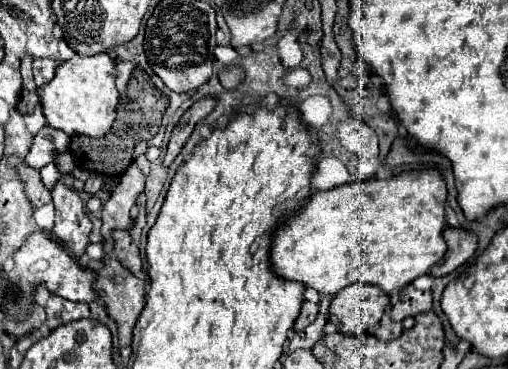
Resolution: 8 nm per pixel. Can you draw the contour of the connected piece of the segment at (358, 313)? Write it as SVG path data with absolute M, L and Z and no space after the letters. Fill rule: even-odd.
M373 284L345 286L331 298L329 322L337 326L341 334L365 334L371 326L379 324L389 296Z

